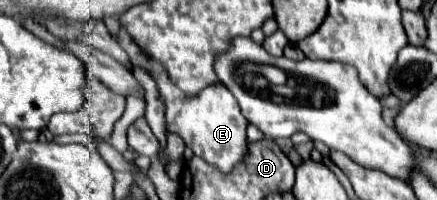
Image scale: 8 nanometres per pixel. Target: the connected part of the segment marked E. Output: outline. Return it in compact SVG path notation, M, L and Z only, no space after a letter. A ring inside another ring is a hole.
M120 28L116 42L126 50L132 66L146 70L154 78L158 92L160 92L160 98L164 102L166 130L178 134L196 156L204 158L212 166L218 166L224 172L232 170L232 166L236 166L236 162L240 162L240 158L244 158L246 140L248 140L246 138L248 122L240 114L240 108L236 106L236 98L232 98L232 92L222 84L212 84L212 86L204 88L200 94L188 96L168 78L168 72L160 62L152 60L148 54L144 54L138 48L138 44L128 36L128 32L124 28Z

